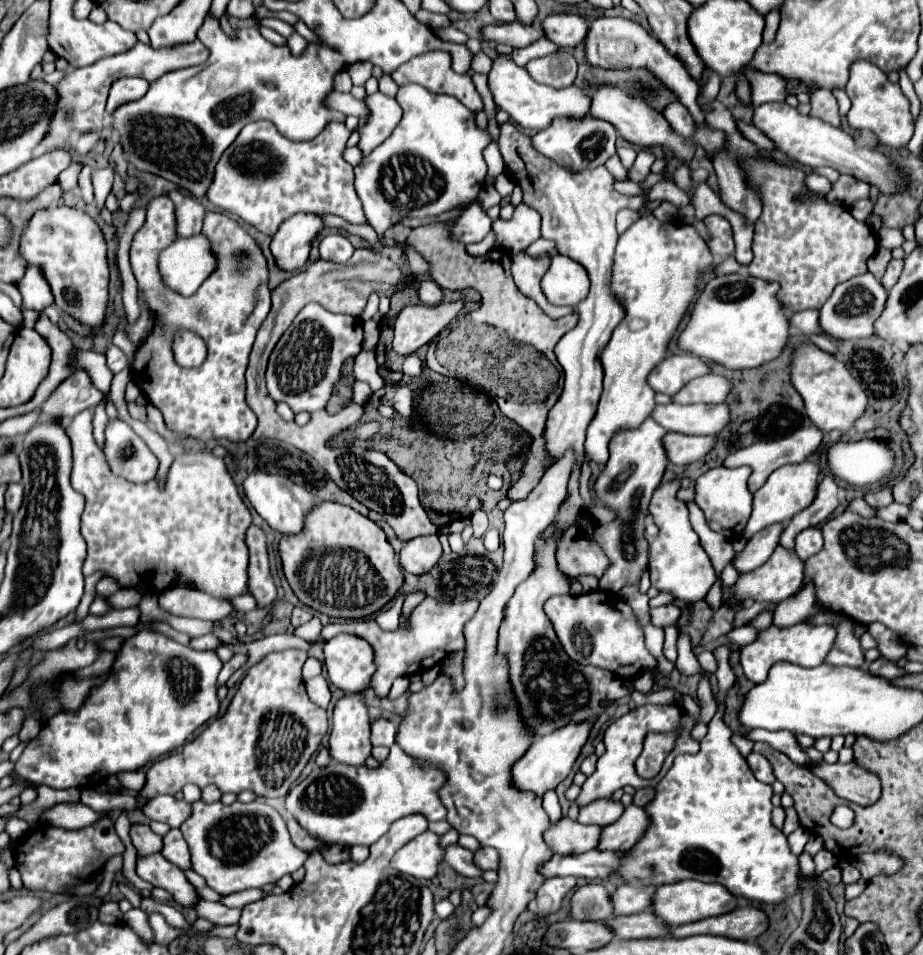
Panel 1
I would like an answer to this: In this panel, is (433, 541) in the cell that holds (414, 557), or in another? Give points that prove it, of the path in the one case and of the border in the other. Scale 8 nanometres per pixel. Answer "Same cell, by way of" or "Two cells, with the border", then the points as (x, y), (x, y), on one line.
Same cell, by way of (422, 549)

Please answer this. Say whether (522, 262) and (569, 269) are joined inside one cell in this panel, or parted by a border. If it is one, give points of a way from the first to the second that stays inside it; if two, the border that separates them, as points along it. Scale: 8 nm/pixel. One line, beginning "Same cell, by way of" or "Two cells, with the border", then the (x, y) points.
Two cells, with the border (552, 257), (551, 265), (541, 280), (543, 294), (555, 306), (572, 306), (575, 308)

